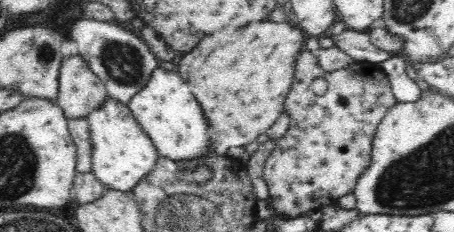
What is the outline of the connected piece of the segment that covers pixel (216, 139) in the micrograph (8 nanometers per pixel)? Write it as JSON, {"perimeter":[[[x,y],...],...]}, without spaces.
{"perimeter":[[[290,16],[279,23],[249,24],[249,28],[215,30],[213,36],[205,36],[193,52],[183,56],[179,64],[179,72],[193,88],[193,94],[221,94],[197,96],[209,126],[213,126],[210,149],[217,155],[225,155],[229,148],[251,144],[277,122],[293,82],[295,60],[307,37]]]}

